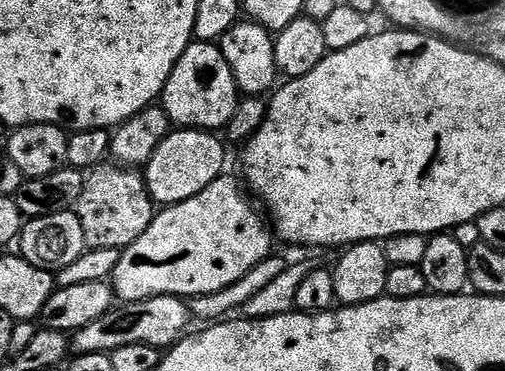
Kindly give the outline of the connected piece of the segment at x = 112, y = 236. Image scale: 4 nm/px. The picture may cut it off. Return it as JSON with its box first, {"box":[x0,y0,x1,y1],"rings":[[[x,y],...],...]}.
{"box":[76,164,156,251],"rings":[[[103,164],[89,171],[85,175],[85,179],[84,192],[79,196],[76,203],[76,213],[84,228],[86,245],[89,249],[116,248],[123,251],[140,236],[144,236],[148,224],[152,224],[154,219],[156,203],[150,197],[150,193],[146,191],[145,177],[137,169],[127,168],[121,164]]]}

